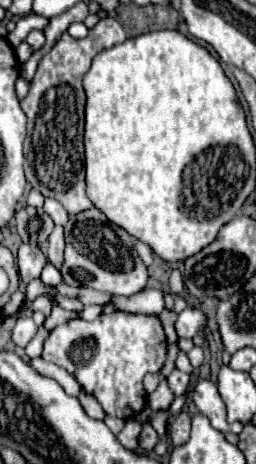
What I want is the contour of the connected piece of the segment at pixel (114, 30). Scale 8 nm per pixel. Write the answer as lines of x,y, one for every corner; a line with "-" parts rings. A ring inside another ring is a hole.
102,18
86,38
74,40
62,34
56,46
40,60
38,70
30,82
28,96
20,102
28,116
28,132
24,140
24,172
26,180
46,198
56,198
68,214
80,214
92,208
84,184
84,106
86,94
82,78
90,68
92,58
114,44
126,40
124,28
114,18

